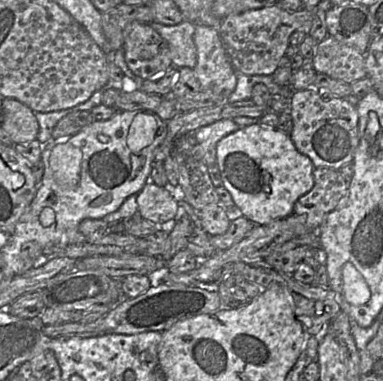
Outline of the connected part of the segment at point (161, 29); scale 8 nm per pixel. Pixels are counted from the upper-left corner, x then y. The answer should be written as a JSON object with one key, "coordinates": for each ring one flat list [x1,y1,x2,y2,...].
{"coordinates":[[184,19,174,26,157,22,151,22,150,26,167,42,173,67,193,69,196,66,197,49,194,43,196,24]]}

